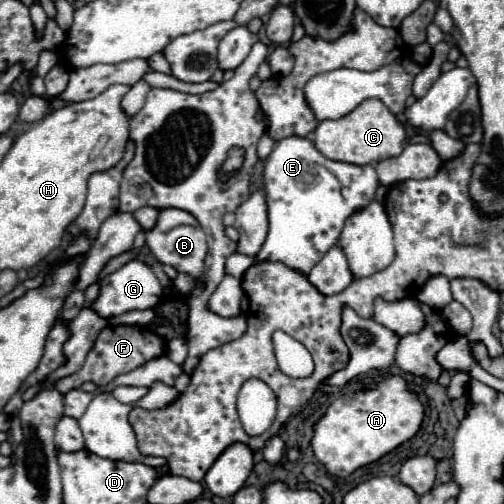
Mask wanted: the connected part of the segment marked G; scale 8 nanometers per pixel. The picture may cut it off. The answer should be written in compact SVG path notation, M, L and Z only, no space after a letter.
M131 260L123 268L119 268L117 272L113 272L101 280L101 292L99 292L99 298L95 300L93 308L97 310L99 316L111 318L111 316L119 316L121 312L129 312L129 310L155 308L161 300L163 300L163 288L161 288L159 280L155 278L153 270L147 264L143 264L141 260Z

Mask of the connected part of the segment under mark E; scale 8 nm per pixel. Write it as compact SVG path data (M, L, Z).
M291 136L291 138L279 140L273 152L269 154L267 162L264 162L262 187L267 196L269 228L263 248L257 254L257 260L283 262L285 266L301 274L309 274L313 264L317 264L317 260L321 260L321 256L331 246L337 244L345 220L353 212L363 210L365 206L369 206L369 202L375 200L379 180L371 164L357 166L357 164L345 164L345 162L333 162L325 158L309 138Z

